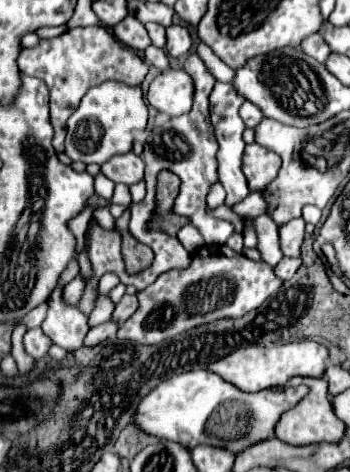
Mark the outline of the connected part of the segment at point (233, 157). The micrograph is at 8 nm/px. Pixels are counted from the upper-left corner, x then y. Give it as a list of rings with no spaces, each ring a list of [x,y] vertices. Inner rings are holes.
[[[217,82],[213,92],[211,92],[211,96],[209,96],[209,100],[211,100],[211,122],[215,126],[215,138],[219,142],[219,154],[217,154],[217,160],[219,160],[219,180],[223,184],[225,192],[227,192],[225,204],[231,208],[231,206],[241,202],[249,194],[245,176],[241,172],[241,158],[243,158],[243,148],[245,148],[245,142],[243,142],[241,134],[245,130],[245,124],[241,122],[239,108],[241,108],[241,102],[245,102],[245,98],[241,98],[241,94],[237,94],[237,90],[233,90],[231,84]]]

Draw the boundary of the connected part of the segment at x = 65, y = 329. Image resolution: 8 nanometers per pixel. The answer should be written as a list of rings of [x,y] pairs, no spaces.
[[[57,286],[51,294],[47,316],[41,324],[41,330],[53,340],[53,344],[73,352],[83,346],[83,338],[89,330],[87,316],[63,300],[63,286]]]

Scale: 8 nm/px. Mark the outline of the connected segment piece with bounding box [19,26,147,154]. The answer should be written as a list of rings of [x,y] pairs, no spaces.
[[[89,26],[89,28],[71,28],[65,34],[51,38],[51,40],[43,40],[37,48],[25,48],[19,56],[19,70],[27,76],[35,76],[41,78],[47,86],[49,86],[49,94],[51,94],[51,126],[55,130],[53,134],[53,148],[57,150],[57,154],[65,152],[63,148],[63,140],[65,140],[65,132],[67,132],[67,120],[69,116],[75,112],[75,108],[79,106],[81,98],[85,96],[85,92],[91,86],[97,86],[101,82],[107,80],[117,80],[129,86],[137,86],[143,82],[145,74],[147,74],[147,64],[137,56],[137,52],[121,42],[117,42],[117,38],[103,26]]]

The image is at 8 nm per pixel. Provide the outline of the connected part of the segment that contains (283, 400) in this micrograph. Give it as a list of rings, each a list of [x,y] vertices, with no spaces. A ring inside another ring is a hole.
[[[189,370],[185,374],[173,374],[173,378],[167,378],[155,386],[155,390],[151,390],[139,402],[133,424],[145,434],[179,442],[189,450],[199,444],[211,444],[225,446],[239,454],[247,446],[269,438],[281,414],[285,410],[291,410],[305,394],[305,386],[283,390],[269,388],[247,394],[213,372]]]

